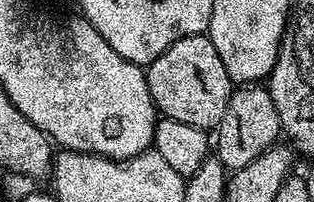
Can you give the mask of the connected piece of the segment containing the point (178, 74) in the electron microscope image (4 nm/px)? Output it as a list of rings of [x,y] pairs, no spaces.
[[[207,34],[191,35],[174,41],[174,45],[166,49],[166,53],[147,64],[146,74],[150,97],[163,118],[205,129],[220,126],[222,113],[226,113],[234,84],[226,73],[226,65],[222,65],[222,57],[218,57],[218,49],[214,49]]]

